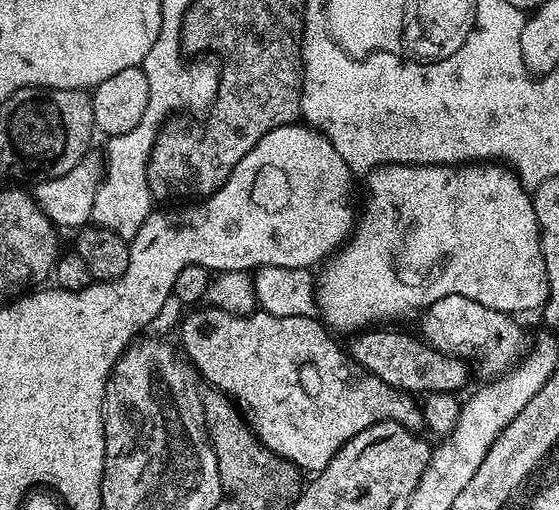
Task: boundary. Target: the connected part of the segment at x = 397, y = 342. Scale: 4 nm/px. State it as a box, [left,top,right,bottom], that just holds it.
[348,328,466,396]

